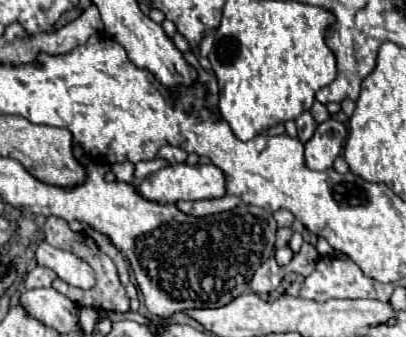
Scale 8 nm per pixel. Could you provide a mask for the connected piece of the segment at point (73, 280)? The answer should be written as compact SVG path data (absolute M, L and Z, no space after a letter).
M42 241L36 249L36 261L40 267L52 269L62 281L66 281L72 287L80 287L80 289L94 287L92 267L70 251L56 249L56 247L48 245L46 241Z

